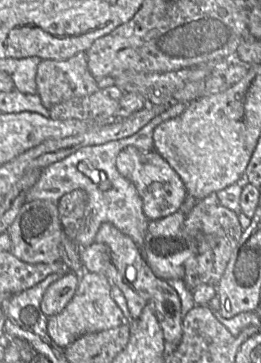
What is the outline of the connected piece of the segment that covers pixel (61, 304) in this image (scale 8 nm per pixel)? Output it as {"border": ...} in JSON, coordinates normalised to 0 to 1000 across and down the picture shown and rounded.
{"border":[[[253,749],[176,799],[153,835],[157,860],[184,876],[226,865],[291,807],[310,760]]]}

